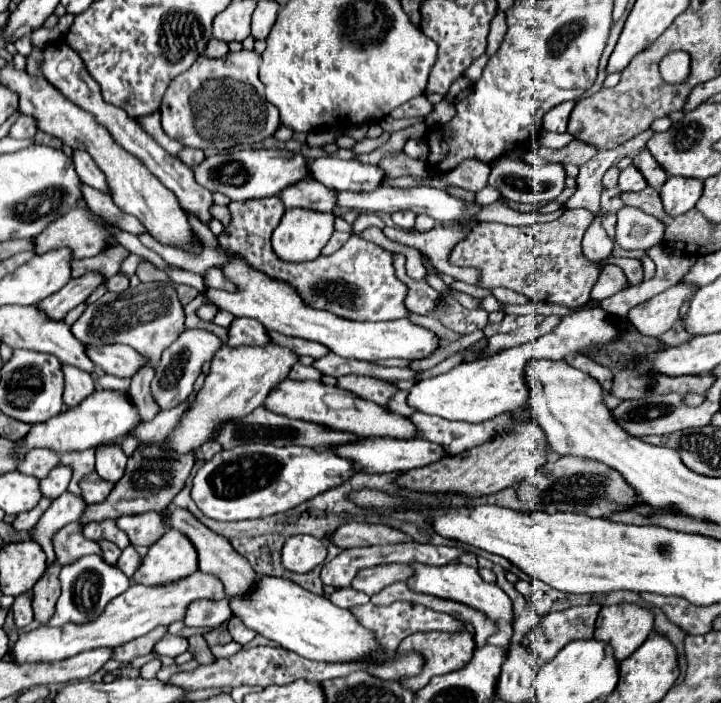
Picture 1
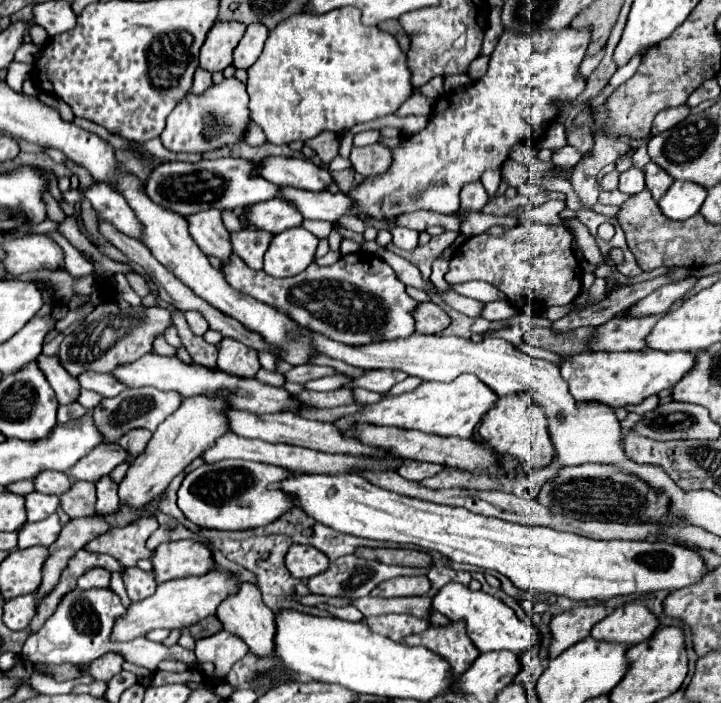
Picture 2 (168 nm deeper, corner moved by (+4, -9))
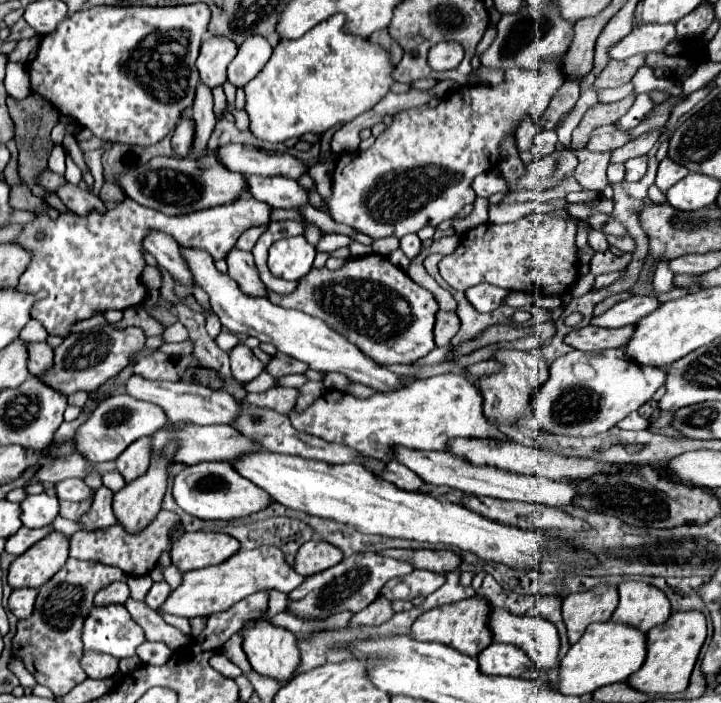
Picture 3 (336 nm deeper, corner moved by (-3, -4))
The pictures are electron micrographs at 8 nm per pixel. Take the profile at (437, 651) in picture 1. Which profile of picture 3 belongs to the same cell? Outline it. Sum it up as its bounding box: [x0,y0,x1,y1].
[411,597,493,657]

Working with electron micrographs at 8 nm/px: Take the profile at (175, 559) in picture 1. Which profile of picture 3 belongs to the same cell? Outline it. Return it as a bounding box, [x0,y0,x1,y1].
[171,533,239,571]

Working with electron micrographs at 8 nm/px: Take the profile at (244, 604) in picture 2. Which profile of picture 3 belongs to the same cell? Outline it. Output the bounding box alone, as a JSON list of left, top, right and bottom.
[243,619,301,685]

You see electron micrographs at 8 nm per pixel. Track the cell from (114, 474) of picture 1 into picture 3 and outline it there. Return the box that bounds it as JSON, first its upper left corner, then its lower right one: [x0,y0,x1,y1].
[79,487,117,531]

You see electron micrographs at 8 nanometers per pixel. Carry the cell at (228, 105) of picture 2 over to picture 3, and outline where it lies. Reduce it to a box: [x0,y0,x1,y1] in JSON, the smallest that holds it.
[171,117,193,157]

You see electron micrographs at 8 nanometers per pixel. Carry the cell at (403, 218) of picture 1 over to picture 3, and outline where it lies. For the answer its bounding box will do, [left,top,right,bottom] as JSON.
[401,233,421,261]

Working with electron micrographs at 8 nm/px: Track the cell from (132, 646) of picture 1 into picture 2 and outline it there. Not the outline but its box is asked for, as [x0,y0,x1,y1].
[88,652,124,682]

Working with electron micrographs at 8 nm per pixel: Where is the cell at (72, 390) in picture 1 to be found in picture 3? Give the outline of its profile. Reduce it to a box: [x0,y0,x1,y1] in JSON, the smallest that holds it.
[27,343,51,375]

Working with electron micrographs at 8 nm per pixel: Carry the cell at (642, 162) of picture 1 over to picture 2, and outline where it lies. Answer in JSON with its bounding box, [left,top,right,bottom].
[644,162,672,200]

